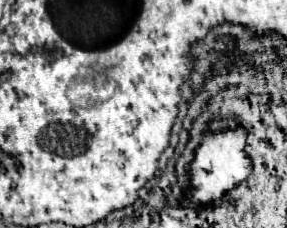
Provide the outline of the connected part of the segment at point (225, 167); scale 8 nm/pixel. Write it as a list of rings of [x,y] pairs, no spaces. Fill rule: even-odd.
[[[243,125],[225,131],[203,131],[203,141],[195,149],[193,161],[189,163],[189,185],[185,195],[181,197],[181,205],[191,209],[217,205],[231,189],[243,183],[253,171],[253,163],[251,157],[245,153],[245,145],[247,129]]]

